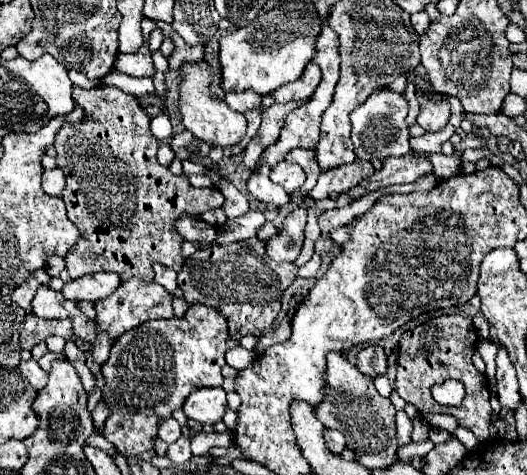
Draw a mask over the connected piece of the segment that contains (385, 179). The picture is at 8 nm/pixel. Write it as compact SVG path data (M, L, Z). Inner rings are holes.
M407 153L405 157L387 157L383 159L383 169L375 171L371 177L361 181L349 191L349 197L355 201L359 197L371 191L377 191L381 187L397 185L397 183L413 183L415 179L433 173L433 165L427 157L417 157L413 153Z

